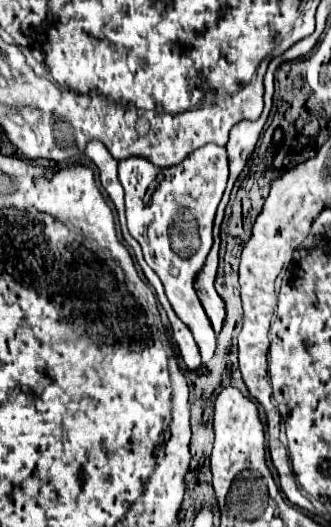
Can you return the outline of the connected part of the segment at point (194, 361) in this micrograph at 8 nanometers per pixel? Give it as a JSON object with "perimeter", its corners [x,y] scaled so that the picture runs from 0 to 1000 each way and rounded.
{"perimeter":[[[459,537],[459,541],[477,548],[477,571],[489,575],[495,590],[508,594],[508,605],[514,605],[514,617],[520,617],[520,636],[526,636],[526,647],[532,647],[532,655],[538,655],[538,662],[544,662],[544,674],[550,674],[562,696],[568,696],[574,704],[598,700],[598,696],[610,693],[610,685],[604,685],[604,666],[598,666],[598,655],[592,655],[574,624],[568,624],[568,620],[538,605],[538,598],[520,590],[520,583],[514,583],[514,575],[502,571],[495,552],[483,548],[483,541],[477,541],[477,537]]]}

